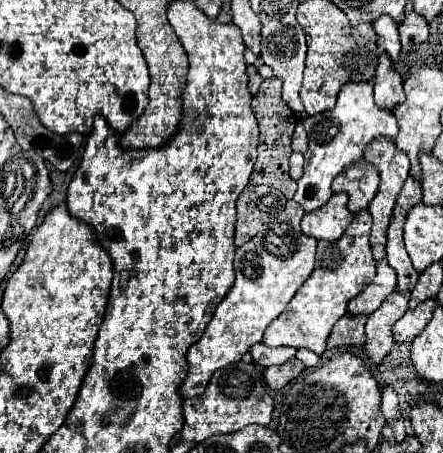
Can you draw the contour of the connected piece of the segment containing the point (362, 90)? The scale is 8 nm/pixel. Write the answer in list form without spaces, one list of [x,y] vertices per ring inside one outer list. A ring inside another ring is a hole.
[[[350,83],[338,93],[336,107],[314,117],[304,117],[304,127],[308,131],[308,151],[304,153],[304,175],[298,181],[294,201],[308,213],[316,211],[328,203],[334,195],[332,181],[348,165],[364,157],[364,149],[374,139],[386,137],[394,141],[398,137],[398,125],[392,113],[380,111],[372,97],[372,83]]]

